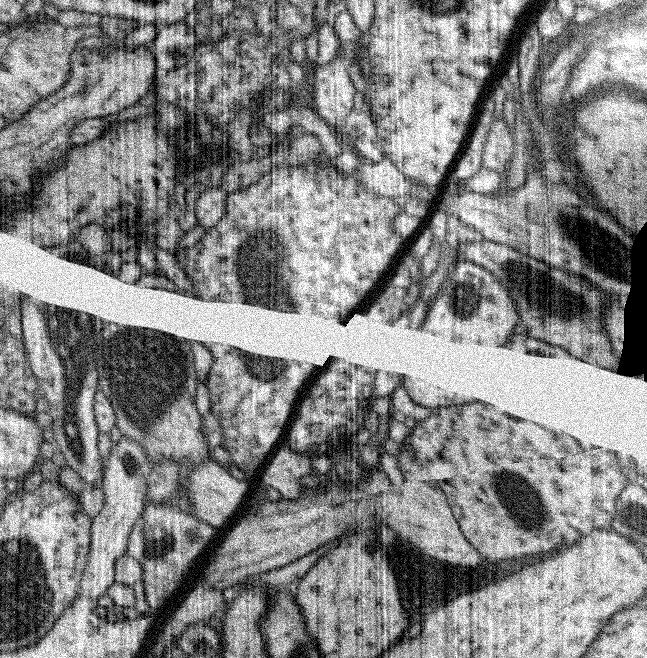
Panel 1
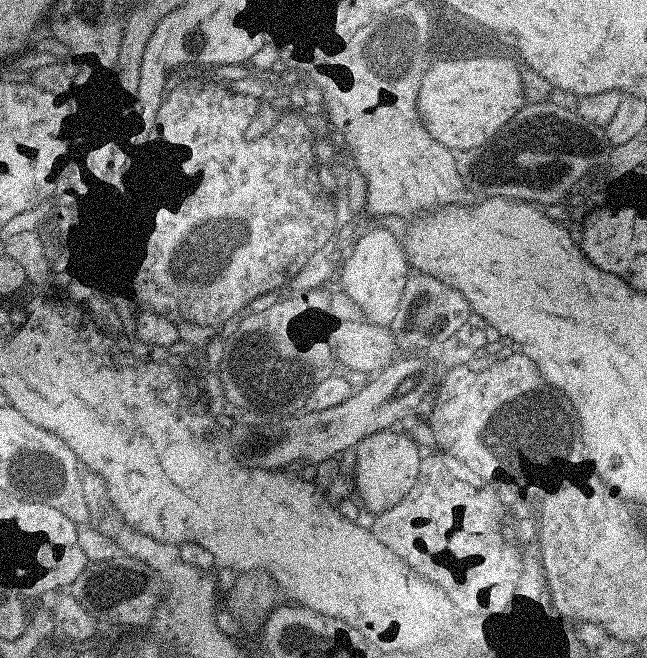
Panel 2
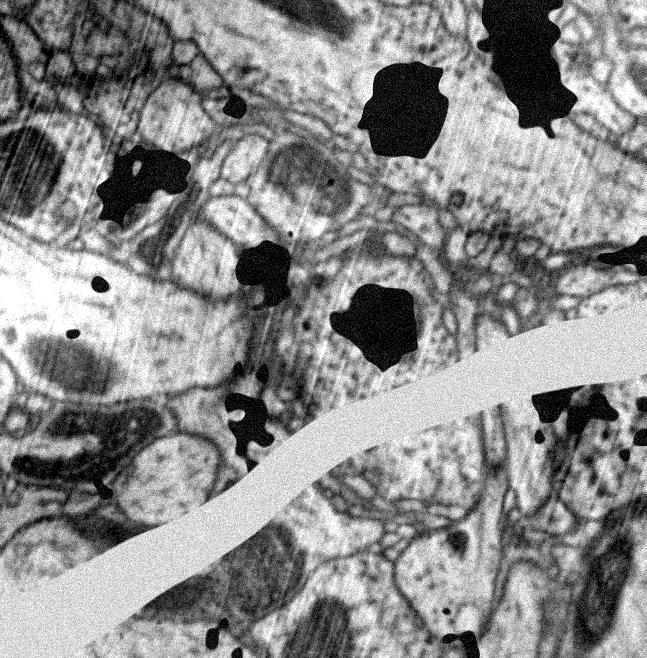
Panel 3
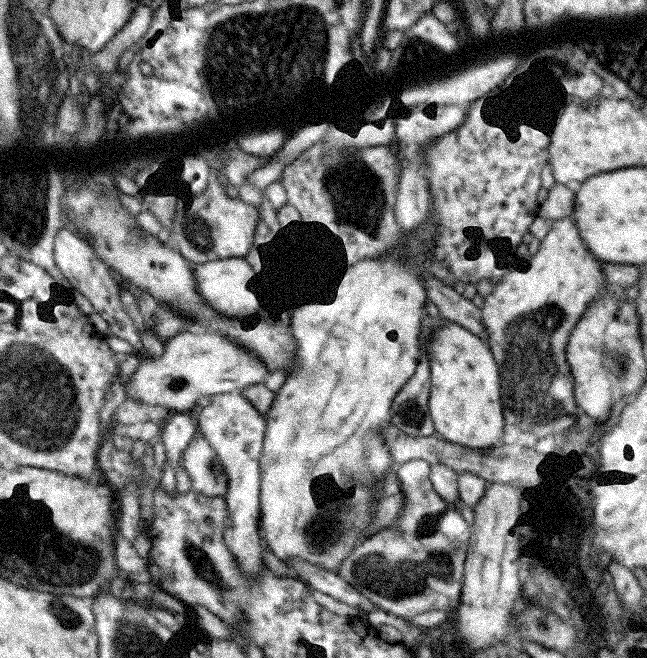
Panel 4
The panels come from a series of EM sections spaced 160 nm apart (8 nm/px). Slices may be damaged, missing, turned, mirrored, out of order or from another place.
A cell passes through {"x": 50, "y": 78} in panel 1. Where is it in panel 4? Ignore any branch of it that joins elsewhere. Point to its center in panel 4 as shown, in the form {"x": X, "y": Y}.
{"x": 90, "y": 15}

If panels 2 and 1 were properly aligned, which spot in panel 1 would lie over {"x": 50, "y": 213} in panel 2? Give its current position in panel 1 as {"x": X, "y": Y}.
{"x": 384, "y": 159}

